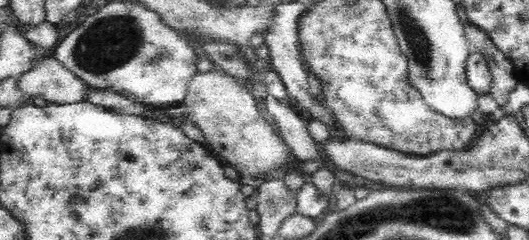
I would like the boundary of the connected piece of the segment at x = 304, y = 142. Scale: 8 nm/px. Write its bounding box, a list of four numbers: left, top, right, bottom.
[265,95,321,161]

